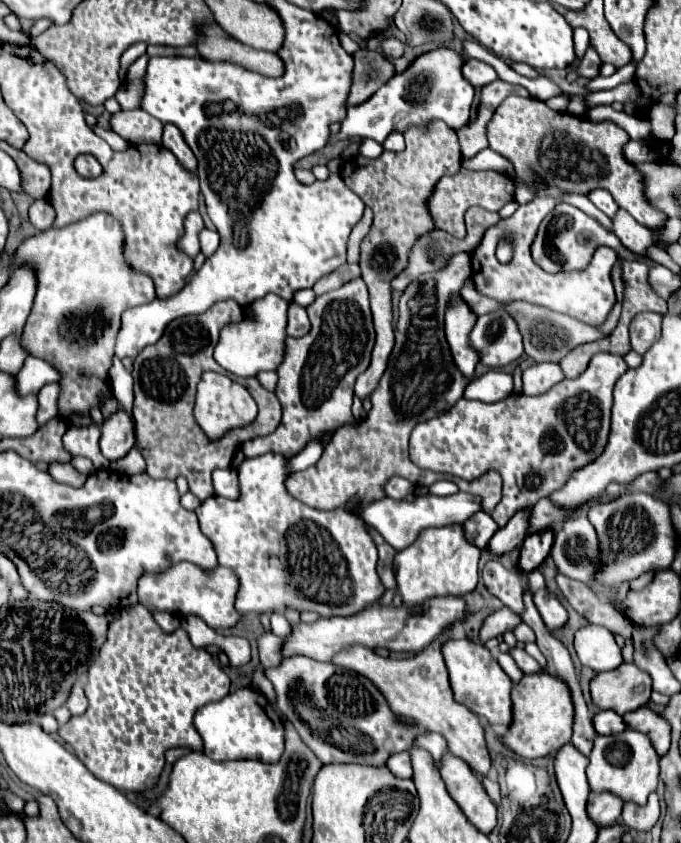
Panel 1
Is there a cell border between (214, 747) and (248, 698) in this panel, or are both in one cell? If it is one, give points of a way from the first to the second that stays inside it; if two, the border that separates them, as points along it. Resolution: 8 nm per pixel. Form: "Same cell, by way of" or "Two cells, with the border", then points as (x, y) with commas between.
Same cell, by way of (223, 718)

